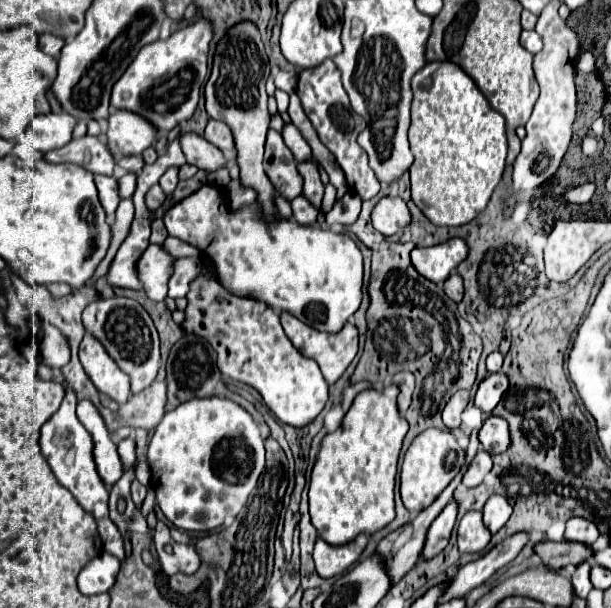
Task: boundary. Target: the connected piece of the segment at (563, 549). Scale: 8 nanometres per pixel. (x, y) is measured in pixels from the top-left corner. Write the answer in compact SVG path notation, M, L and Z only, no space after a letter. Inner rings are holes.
M537 543L535 553L543 559L543 565L551 569L573 569L579 563L593 557L591 547L583 547L583 543Z

